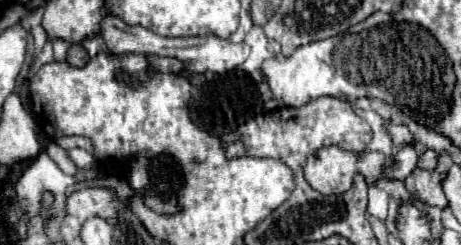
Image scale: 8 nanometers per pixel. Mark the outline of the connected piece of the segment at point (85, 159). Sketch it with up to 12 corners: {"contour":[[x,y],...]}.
{"contour":[[80,148],[68,150],[78,168],[94,168],[94,156]]}

